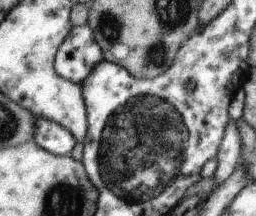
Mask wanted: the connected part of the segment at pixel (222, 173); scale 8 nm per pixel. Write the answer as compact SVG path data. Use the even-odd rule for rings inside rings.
M230 121L224 133L222 143L216 153L216 168L211 176L212 182L222 184L239 163L240 141L235 127L235 121Z

